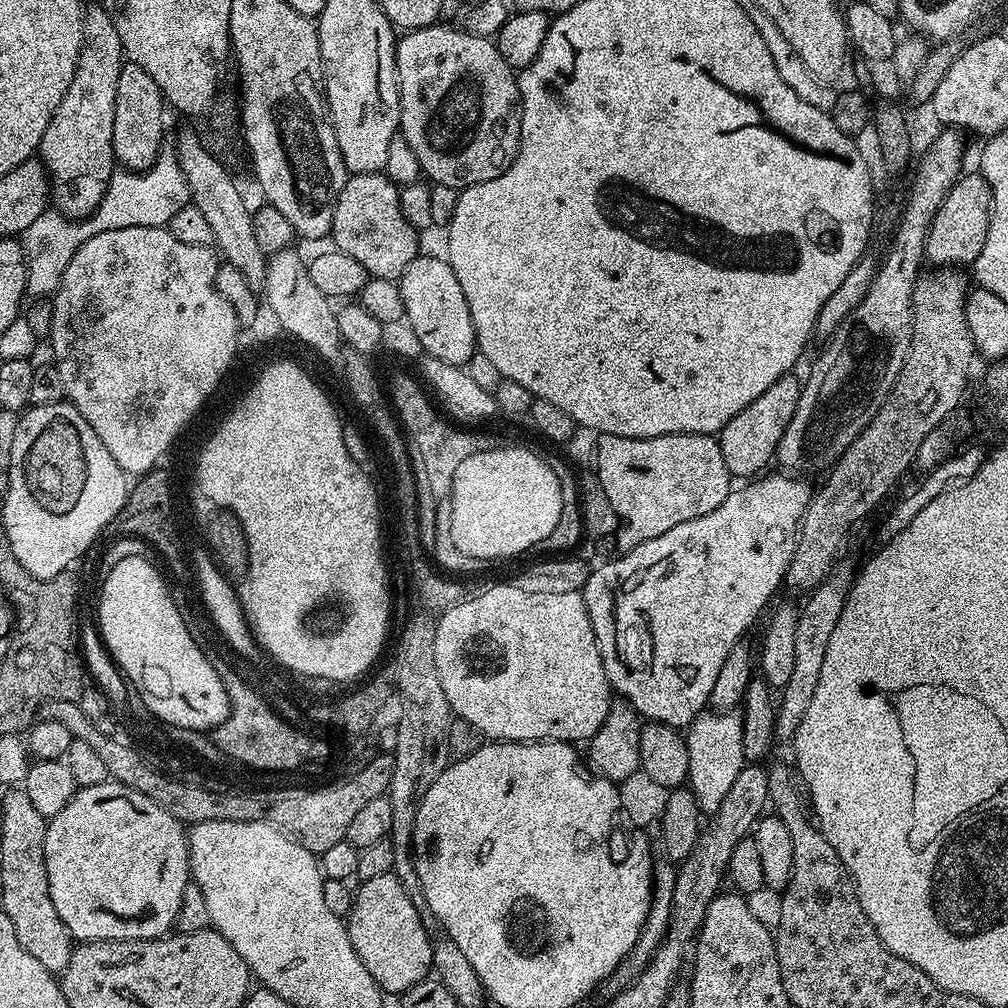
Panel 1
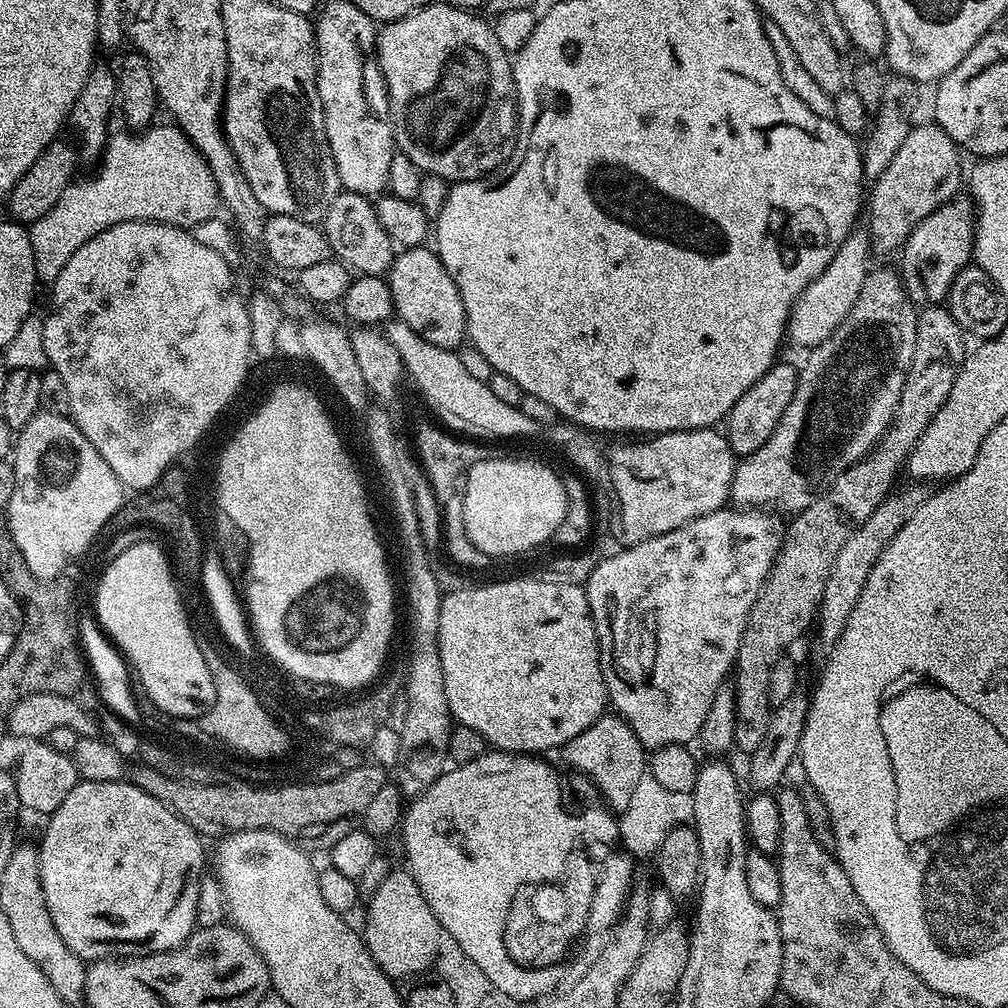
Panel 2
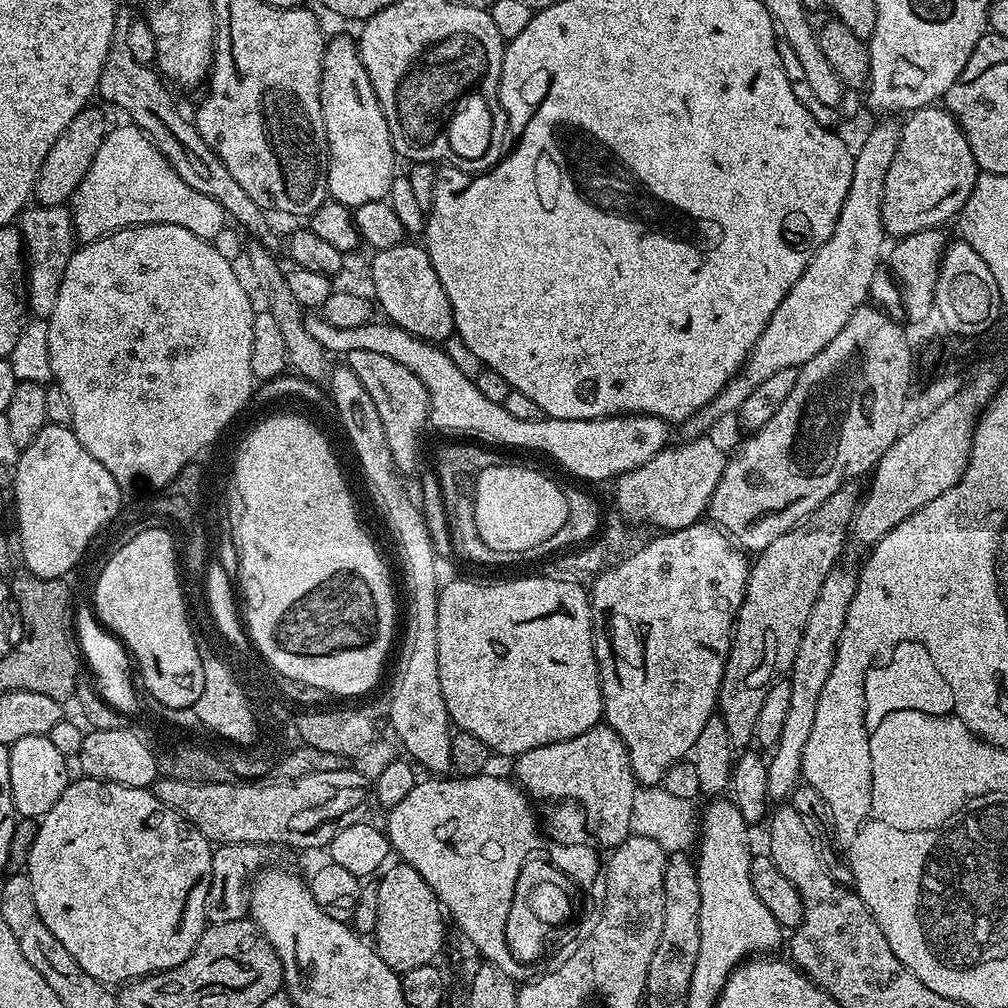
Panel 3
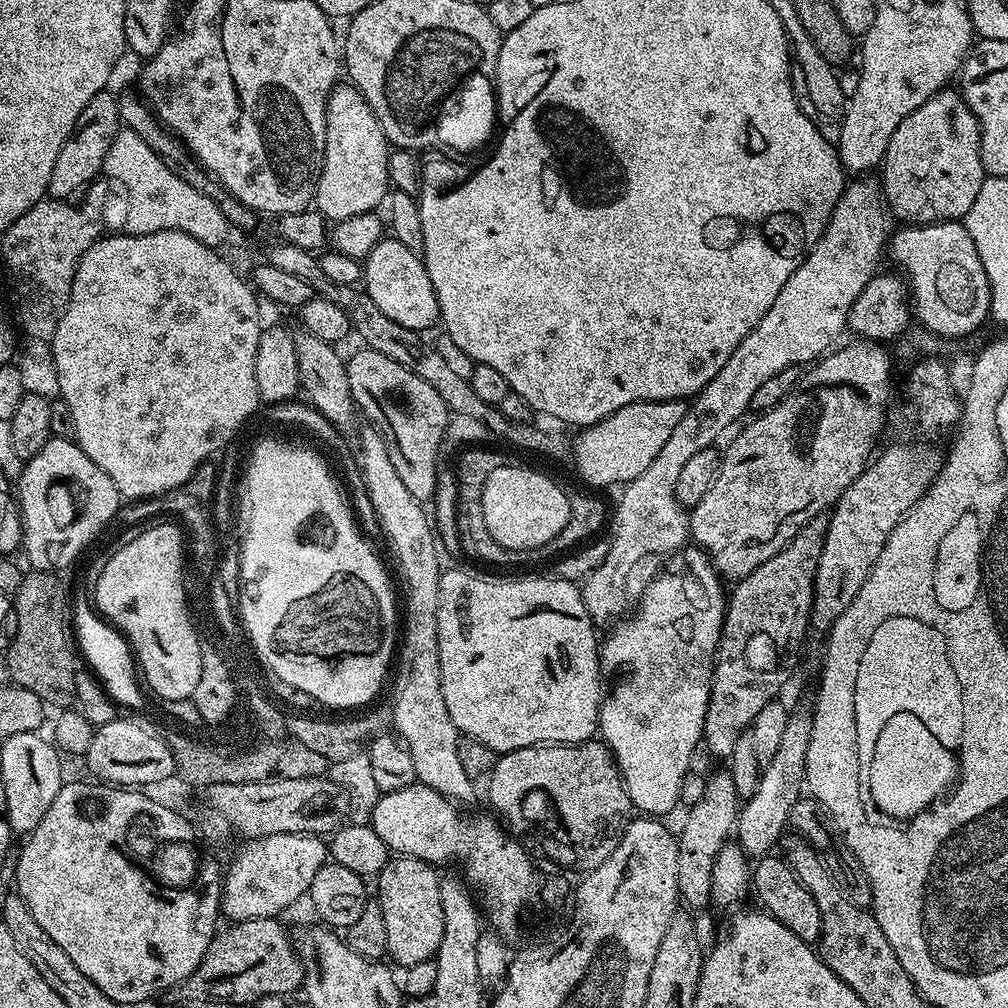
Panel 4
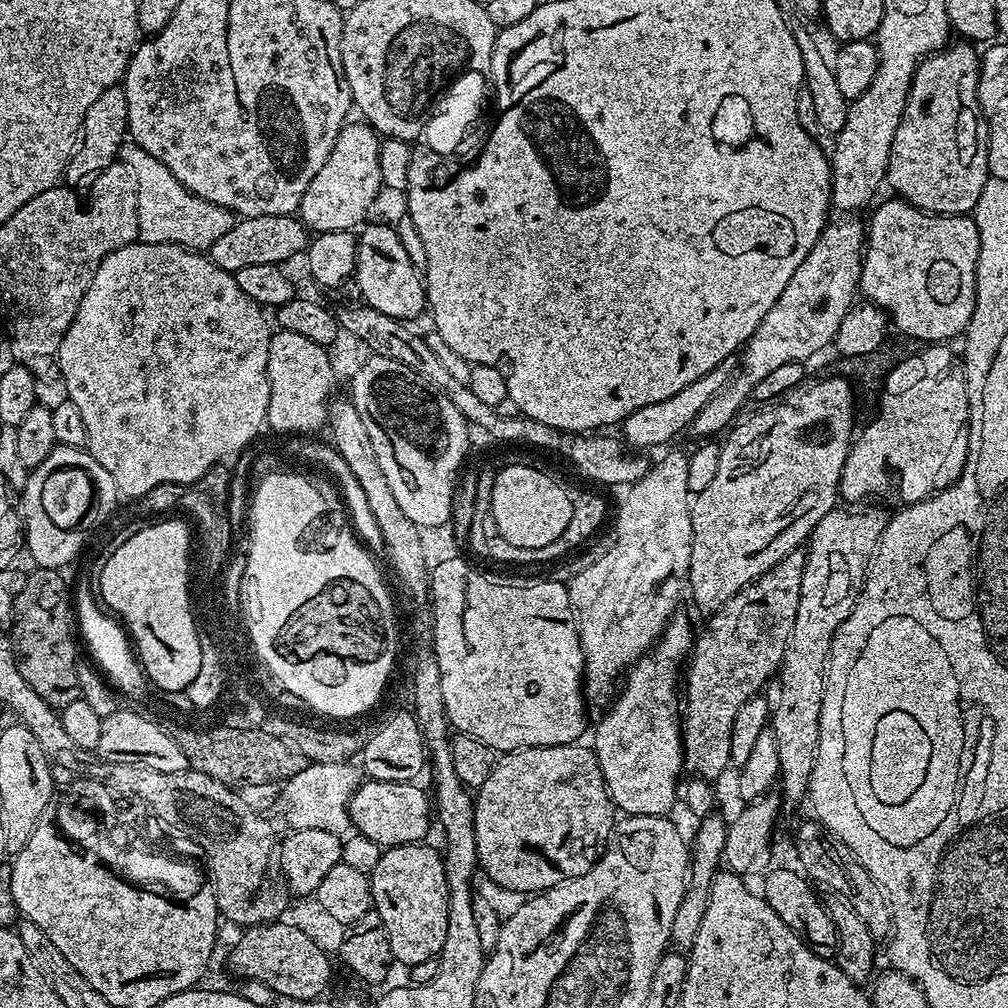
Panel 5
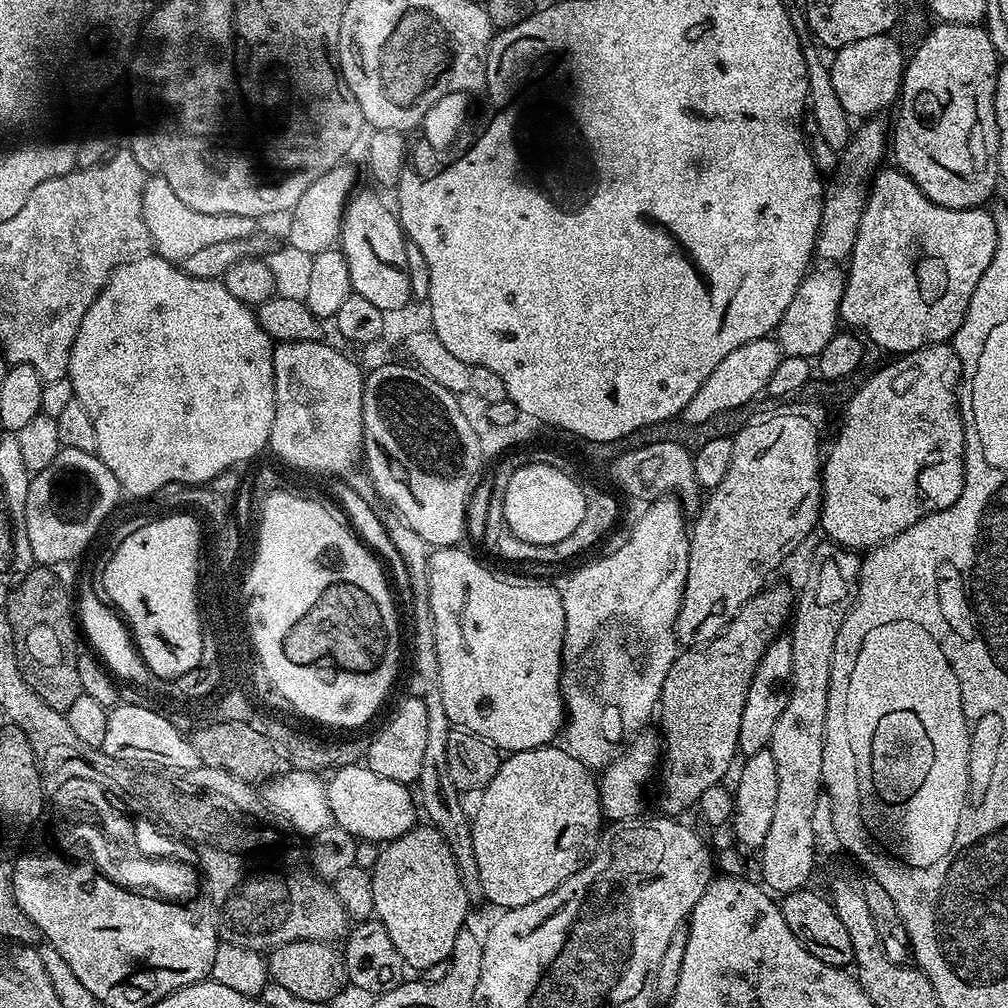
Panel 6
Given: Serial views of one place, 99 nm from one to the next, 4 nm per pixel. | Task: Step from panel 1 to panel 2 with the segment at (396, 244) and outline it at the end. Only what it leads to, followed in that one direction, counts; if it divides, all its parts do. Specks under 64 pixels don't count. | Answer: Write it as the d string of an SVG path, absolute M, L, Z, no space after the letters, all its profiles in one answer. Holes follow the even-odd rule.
M341 190L334 198L334 202L330 202L330 210L326 210L322 231L332 248L333 257L347 264L353 273L384 276L391 268L394 245L386 230L382 230L382 222L378 222L375 203L369 197Z

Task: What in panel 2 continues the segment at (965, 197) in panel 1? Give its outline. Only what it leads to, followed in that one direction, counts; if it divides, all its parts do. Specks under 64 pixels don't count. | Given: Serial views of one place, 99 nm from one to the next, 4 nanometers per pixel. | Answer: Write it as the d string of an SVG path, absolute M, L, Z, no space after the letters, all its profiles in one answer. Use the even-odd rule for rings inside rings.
M957 198L938 206L906 238L899 253L900 279L916 306L936 306L947 297L956 275L969 267L976 246L976 209L971 199Z

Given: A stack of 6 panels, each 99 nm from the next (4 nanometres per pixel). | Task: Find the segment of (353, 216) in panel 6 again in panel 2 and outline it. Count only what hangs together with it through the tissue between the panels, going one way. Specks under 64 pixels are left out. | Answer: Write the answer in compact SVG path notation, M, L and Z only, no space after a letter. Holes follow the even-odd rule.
M431 247L405 248L393 259L391 268L386 273L390 294L394 298L395 315L414 334L422 334L426 342L453 350L465 343L468 327L466 310L462 306L462 294L454 286L454 278L446 274L439 256ZM401 255L401 256L400 256Z

